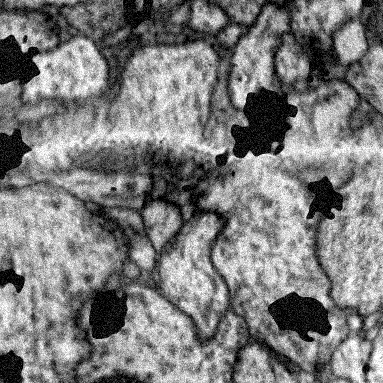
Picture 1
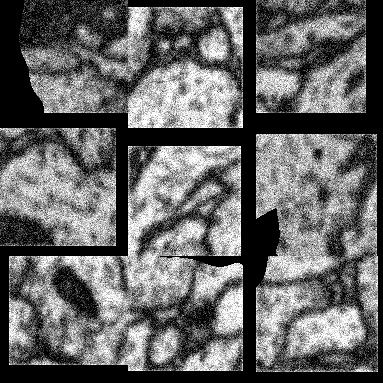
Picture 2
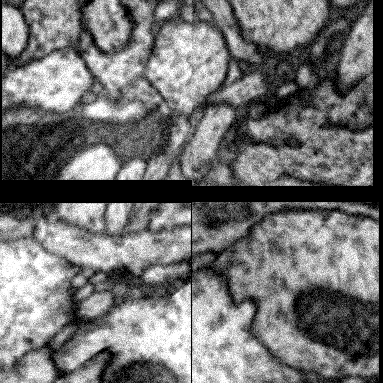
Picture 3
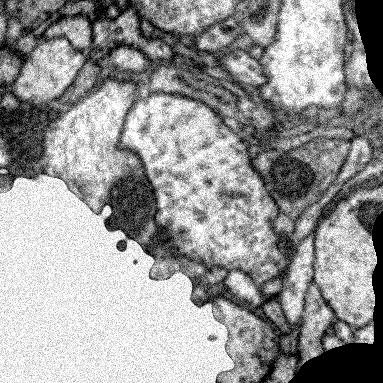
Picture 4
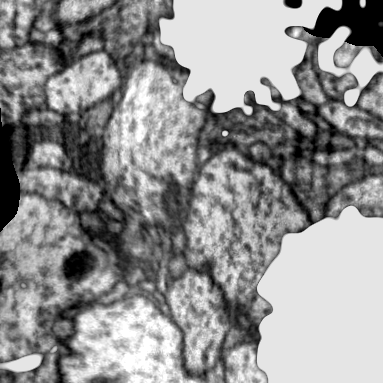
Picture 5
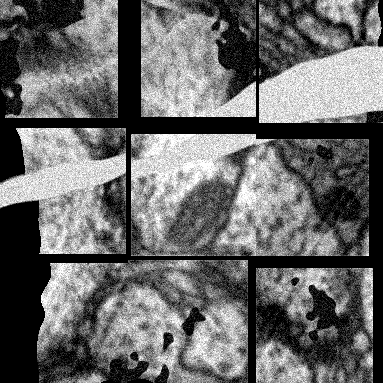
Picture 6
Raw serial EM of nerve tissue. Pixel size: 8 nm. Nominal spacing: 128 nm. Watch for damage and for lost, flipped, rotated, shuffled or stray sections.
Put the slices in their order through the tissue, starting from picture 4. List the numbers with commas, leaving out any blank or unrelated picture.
4, 6, 5, 1, 2, 3

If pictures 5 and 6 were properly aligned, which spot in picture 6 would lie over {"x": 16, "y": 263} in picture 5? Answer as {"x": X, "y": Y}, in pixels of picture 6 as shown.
{"x": 61, "y": 230}

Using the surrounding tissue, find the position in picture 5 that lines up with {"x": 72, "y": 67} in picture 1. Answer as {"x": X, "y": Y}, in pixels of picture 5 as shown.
{"x": 86, "y": 82}

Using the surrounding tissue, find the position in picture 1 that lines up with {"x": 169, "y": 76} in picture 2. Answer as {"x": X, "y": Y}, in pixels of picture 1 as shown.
{"x": 160, "y": 54}

